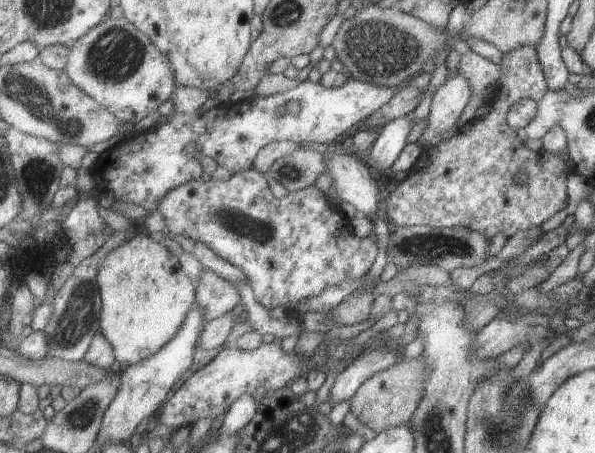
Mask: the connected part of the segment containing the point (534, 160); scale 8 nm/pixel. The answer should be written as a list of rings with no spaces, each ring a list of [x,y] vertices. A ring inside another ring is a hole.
[[[523,45],[517,48],[514,48],[512,51],[503,54],[503,58],[500,64],[498,64],[503,71],[503,76],[494,83],[492,88],[492,97],[484,105],[484,111],[476,115],[476,117],[470,119],[466,123],[463,123],[461,126],[457,127],[457,134],[454,137],[451,137],[449,140],[442,141],[441,144],[435,145],[434,147],[429,147],[422,149],[419,154],[417,164],[413,166],[408,172],[405,173],[402,181],[399,185],[392,190],[388,199],[386,199],[386,215],[390,219],[391,223],[394,223],[396,227],[398,226],[430,226],[431,228],[453,228],[453,227],[463,227],[470,228],[472,231],[481,233],[487,240],[496,233],[502,233],[508,239],[512,237],[516,231],[528,231],[530,227],[540,227],[546,219],[551,215],[554,215],[557,211],[564,209],[568,204],[567,193],[566,193],[566,177],[570,173],[574,174],[573,171],[573,161],[566,154],[557,154],[544,151],[533,152],[529,150],[518,137],[515,135],[515,130],[511,127],[508,127],[508,124],[505,120],[506,112],[510,105],[514,102],[517,102],[519,99],[528,98],[534,100],[535,102],[540,101],[542,96],[547,92],[547,85],[545,84],[545,79],[539,66],[537,55],[533,46]],[[516,172],[524,172],[529,179],[524,184],[517,184],[513,181],[514,174]]]

